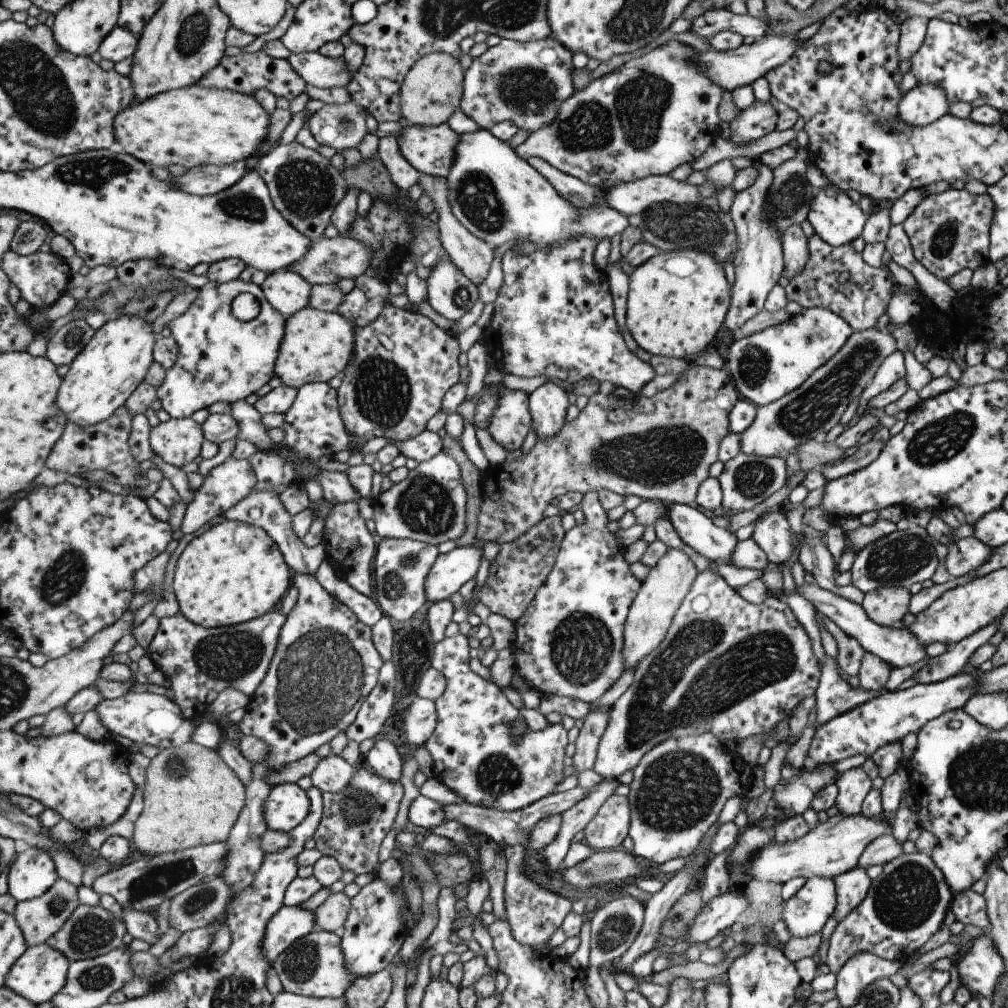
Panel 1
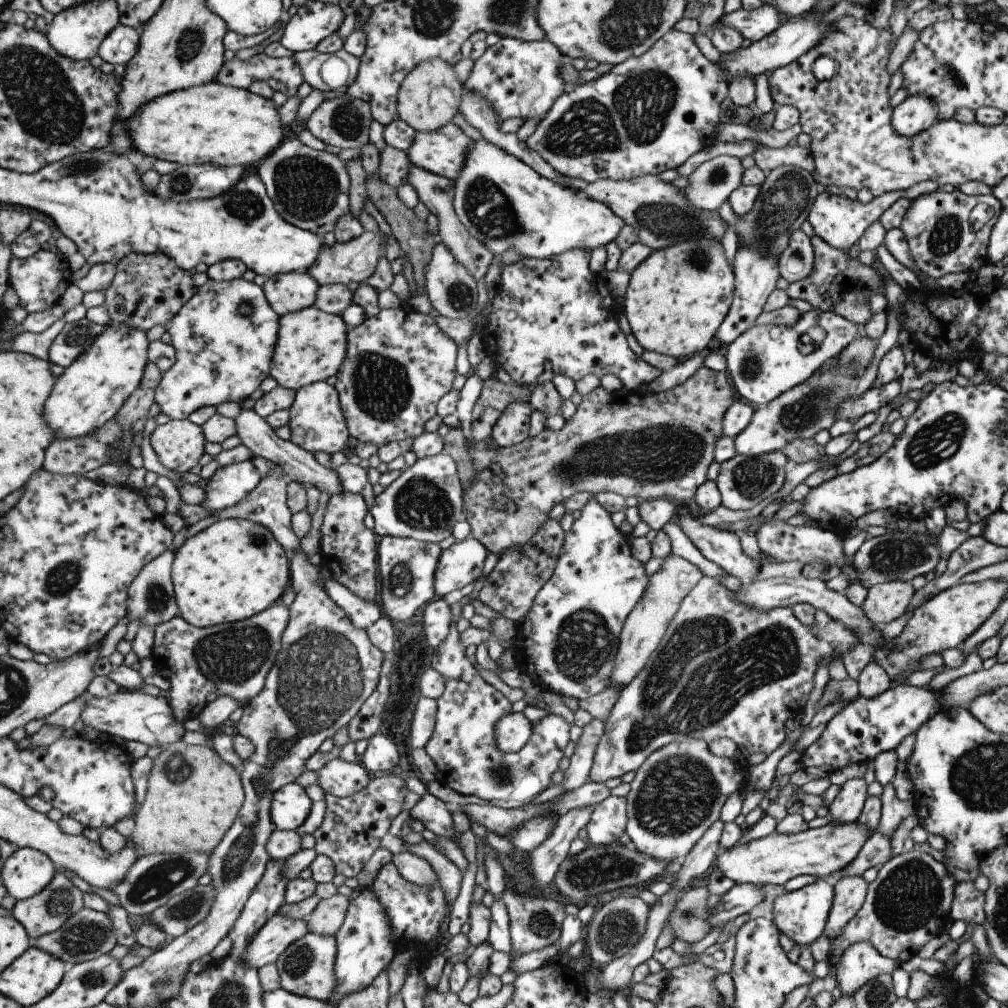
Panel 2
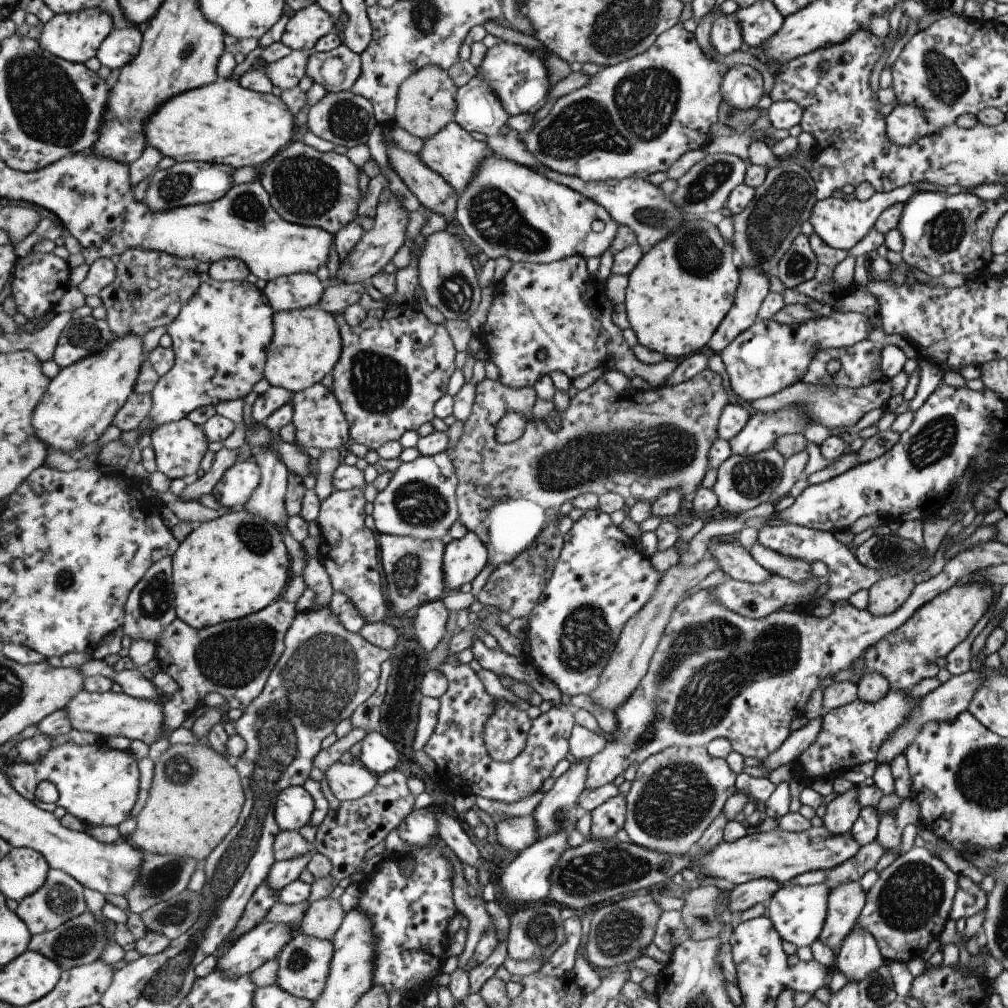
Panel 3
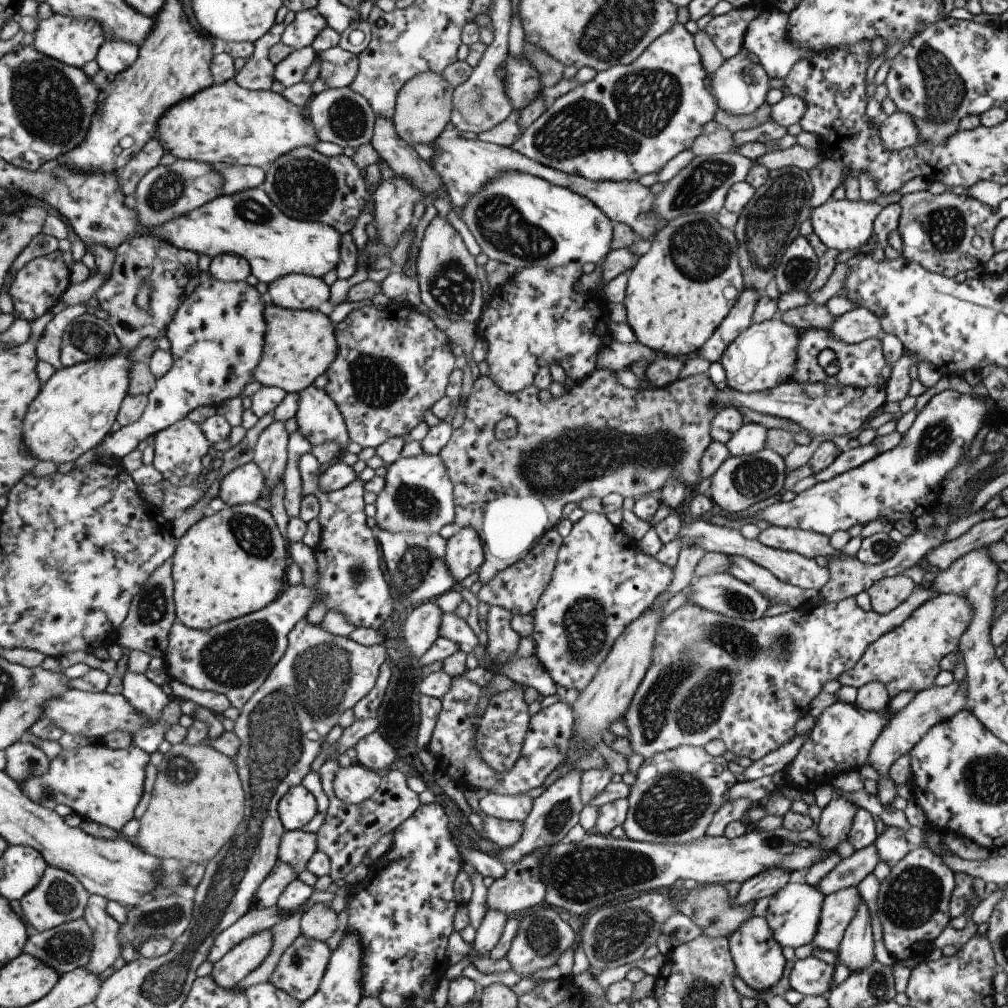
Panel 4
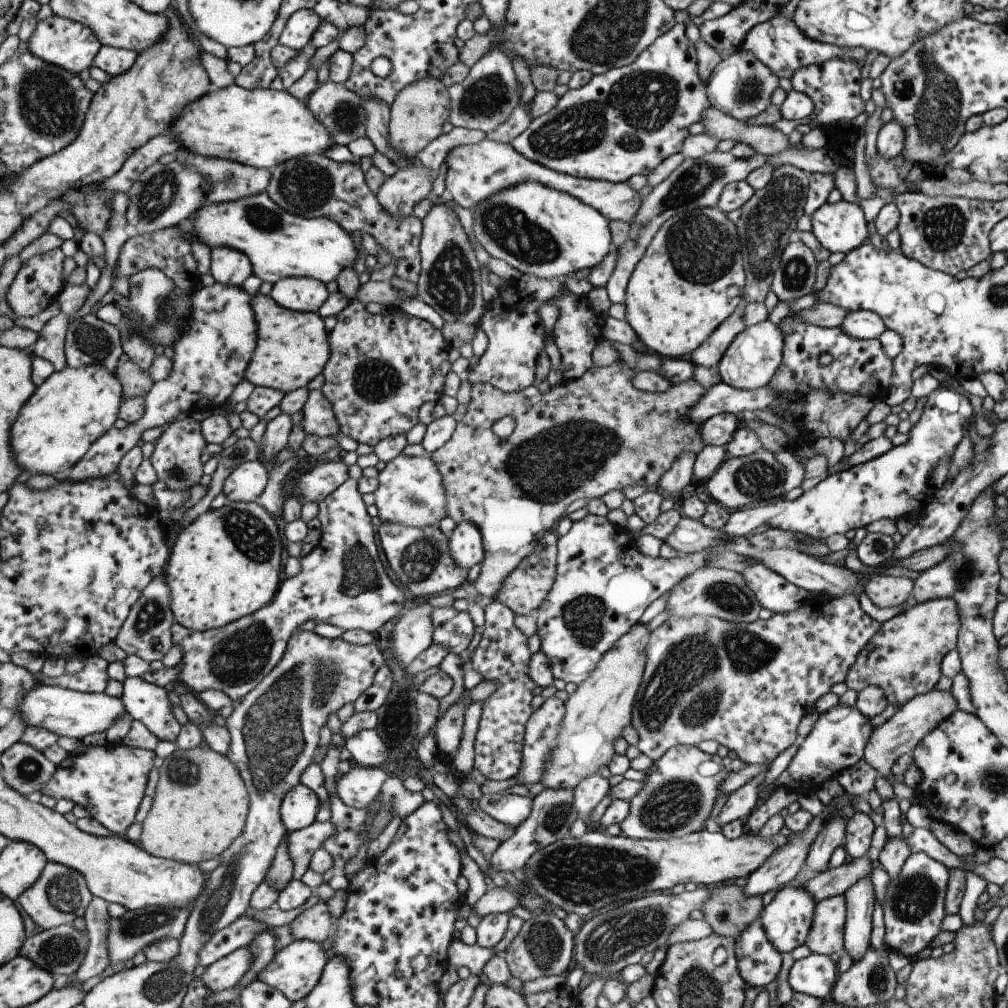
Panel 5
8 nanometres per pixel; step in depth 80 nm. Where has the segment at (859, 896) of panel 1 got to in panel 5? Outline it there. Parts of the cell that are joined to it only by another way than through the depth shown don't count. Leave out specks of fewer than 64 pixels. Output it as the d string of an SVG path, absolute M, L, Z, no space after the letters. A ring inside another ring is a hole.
M835 895L817 901L812 923L804 940L811 953L829 956L844 952L842 936L846 915L846 900L843 895Z

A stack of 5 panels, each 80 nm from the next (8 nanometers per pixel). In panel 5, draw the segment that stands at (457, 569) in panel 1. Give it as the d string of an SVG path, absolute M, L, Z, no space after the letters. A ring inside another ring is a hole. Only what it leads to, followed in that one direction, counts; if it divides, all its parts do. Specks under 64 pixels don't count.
M471 521L456 525L450 536L450 544L454 560L464 569L471 570L486 558L482 531Z

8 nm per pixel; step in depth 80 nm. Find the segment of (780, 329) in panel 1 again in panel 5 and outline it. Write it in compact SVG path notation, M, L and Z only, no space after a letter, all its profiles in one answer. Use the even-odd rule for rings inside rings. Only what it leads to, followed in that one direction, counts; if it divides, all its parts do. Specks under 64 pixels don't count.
M863 309L846 311L838 327L853 340L877 339L885 330L884 322L878 314ZM763 321L745 327L729 343L723 356L716 364L716 372L721 382L734 389L753 390L768 384L782 363L783 335L780 326Z

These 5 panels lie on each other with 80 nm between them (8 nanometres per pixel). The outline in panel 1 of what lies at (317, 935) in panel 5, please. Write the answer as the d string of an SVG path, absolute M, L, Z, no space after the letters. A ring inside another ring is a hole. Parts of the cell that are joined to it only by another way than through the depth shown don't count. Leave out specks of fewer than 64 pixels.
M345 892L329 896L327 901L314 912L317 928L340 933L347 923L351 906L352 899Z

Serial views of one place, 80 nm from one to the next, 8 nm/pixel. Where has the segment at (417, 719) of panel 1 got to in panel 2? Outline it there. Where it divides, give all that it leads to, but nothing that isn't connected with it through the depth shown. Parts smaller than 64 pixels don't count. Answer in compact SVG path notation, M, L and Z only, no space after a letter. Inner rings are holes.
M422 697L411 724L411 746L414 749L426 748L436 728L438 701Z

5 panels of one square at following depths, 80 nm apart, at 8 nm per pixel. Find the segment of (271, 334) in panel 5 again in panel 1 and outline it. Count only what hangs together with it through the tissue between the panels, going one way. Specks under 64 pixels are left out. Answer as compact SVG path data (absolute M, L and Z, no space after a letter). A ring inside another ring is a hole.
M308 307L287 318L286 339L279 352L275 374L281 383L297 390L310 383L329 382L343 375L355 355L356 327L341 313Z

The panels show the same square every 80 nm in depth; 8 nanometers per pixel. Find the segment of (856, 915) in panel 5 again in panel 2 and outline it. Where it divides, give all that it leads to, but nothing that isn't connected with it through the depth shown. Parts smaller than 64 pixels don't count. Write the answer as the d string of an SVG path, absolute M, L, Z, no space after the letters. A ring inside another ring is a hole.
M862 941L847 946L847 948L843 950L843 954L839 956L839 962L834 966L835 981L837 982L837 986L839 986L839 990L841 990L841 994L847 994L847 996L849 996L849 994L853 994L857 988L866 984L867 980L876 978L879 974L891 975L891 972L893 972L895 968L898 968L899 964L896 961L881 957L877 953L877 950L874 950L869 945L869 942Z

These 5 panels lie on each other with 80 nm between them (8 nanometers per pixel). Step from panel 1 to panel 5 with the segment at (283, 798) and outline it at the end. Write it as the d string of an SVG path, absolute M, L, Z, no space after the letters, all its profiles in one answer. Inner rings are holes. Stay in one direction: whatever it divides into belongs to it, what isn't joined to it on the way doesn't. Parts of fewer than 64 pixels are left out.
M301 783L292 788L282 802L282 821L288 832L301 830L315 823L322 803L318 794L306 784Z

